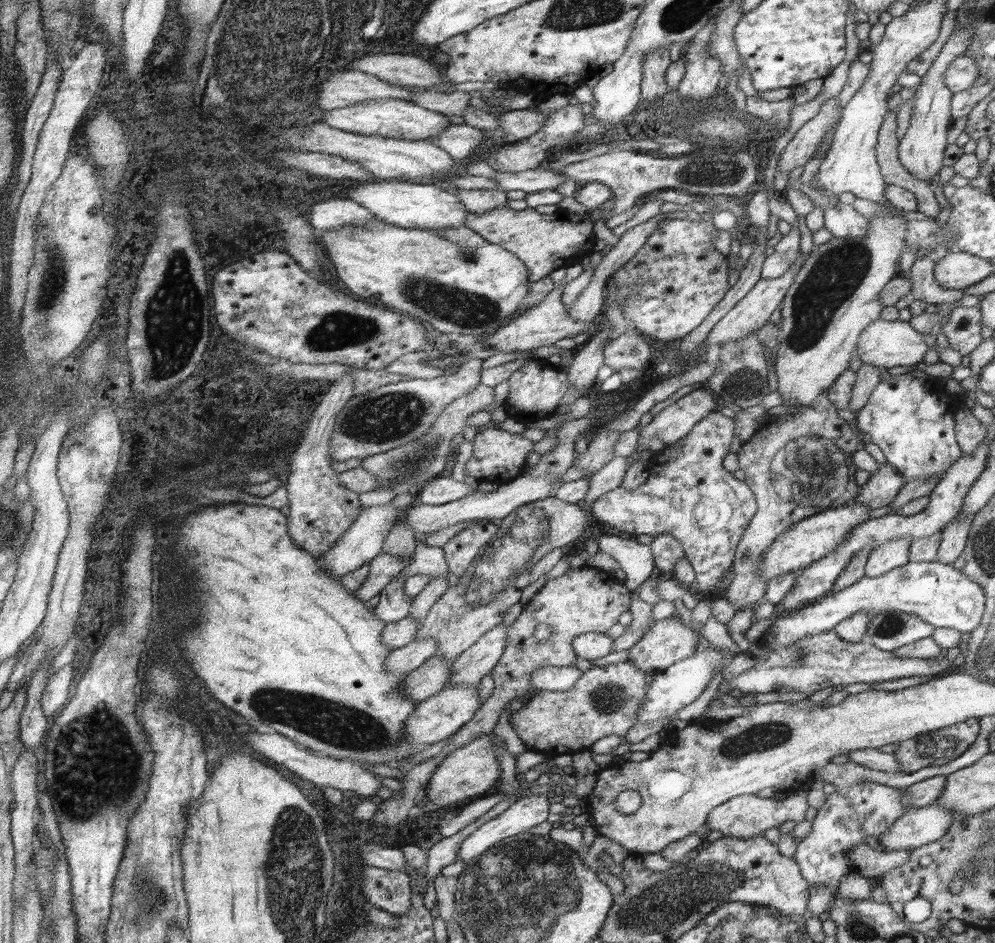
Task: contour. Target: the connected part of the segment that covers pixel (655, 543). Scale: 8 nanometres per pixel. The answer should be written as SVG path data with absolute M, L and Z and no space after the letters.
M671 534L653 536L650 549L652 549L652 555L654 555L656 568L661 572L661 576L665 578L672 578L674 566L676 566L682 558L686 558L682 543L676 540Z

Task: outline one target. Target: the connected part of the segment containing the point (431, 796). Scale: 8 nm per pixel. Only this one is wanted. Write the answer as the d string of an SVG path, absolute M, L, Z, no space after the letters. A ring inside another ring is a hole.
M485 734L461 748L453 750L440 762L433 776L429 778L429 784L425 789L425 798L431 802L433 808L444 808L444 806L450 806L456 802L460 803L460 800L464 800L464 798L478 796L499 784L500 768L498 768L498 760L494 758L492 743L488 740L490 735Z

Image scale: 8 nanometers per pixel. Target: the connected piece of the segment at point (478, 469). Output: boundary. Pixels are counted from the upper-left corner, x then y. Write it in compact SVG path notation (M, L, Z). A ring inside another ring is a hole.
M499 427L481 431L475 436L473 442L473 453L465 464L465 474L477 481L495 481L498 484L510 481L521 474L528 452L533 450L536 443L529 438L511 434Z

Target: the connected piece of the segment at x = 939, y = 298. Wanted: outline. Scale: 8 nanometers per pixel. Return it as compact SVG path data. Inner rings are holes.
M929 254L916 259L910 271L911 291L910 299L920 300L927 304L946 303L954 306L963 297L962 290L946 290L936 282L933 270L935 262L928 257Z

